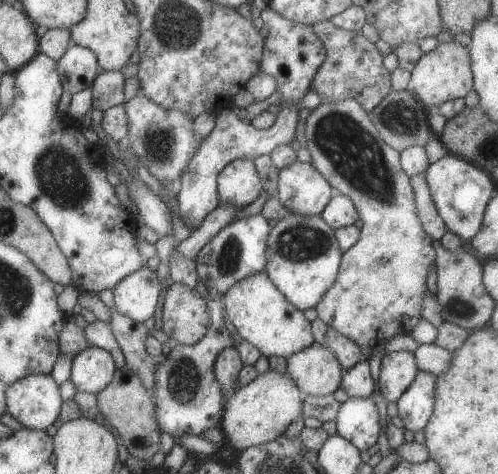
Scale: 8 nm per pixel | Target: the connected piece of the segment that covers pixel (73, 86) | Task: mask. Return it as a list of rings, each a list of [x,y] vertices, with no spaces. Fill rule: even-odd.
[[[76,45],[57,62],[63,91],[74,95],[94,85],[102,69],[94,52]]]

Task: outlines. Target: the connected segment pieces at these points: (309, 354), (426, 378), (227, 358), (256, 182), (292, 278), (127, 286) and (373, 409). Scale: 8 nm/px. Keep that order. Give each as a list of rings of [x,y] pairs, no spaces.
[[[320,344],[296,352],[287,361],[287,374],[305,395],[327,396],[341,386],[342,366],[334,352]]]
[[[419,371],[412,385],[398,398],[398,416],[413,434],[426,428],[435,408],[437,376]]]
[[[236,347],[224,348],[220,352],[215,364],[215,376],[221,386],[225,402],[228,402],[234,394],[238,394],[241,387],[240,382],[238,382],[240,380],[238,374],[243,366]]]
[[[234,160],[219,173],[218,196],[221,204],[246,207],[255,202],[262,192],[262,180],[252,160]]]
[[[292,213],[268,234],[265,271],[283,296],[300,311],[316,308],[322,296],[338,278],[343,251],[336,241],[335,230],[320,215]]]
[[[148,265],[142,266],[113,289],[114,308],[135,322],[144,323],[156,312],[160,290],[157,272]]]
[[[350,397],[341,404],[337,414],[338,435],[350,440],[361,452],[378,443],[380,414],[373,397]]]

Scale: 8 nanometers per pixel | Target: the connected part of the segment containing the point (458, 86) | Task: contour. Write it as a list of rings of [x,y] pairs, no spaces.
[[[455,41],[439,43],[432,52],[424,54],[418,60],[411,73],[410,91],[426,108],[438,107],[438,104],[448,100],[465,98],[473,88],[469,48],[460,46]]]

